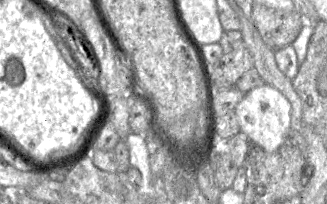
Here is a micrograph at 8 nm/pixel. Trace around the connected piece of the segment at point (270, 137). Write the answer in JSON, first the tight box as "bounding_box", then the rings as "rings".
{"bounding_box":[235,83,291,152],"rings":[[[262,83],[245,93],[235,106],[240,132],[267,152],[276,151],[287,139],[291,127],[291,104],[286,96],[274,86]]]}

